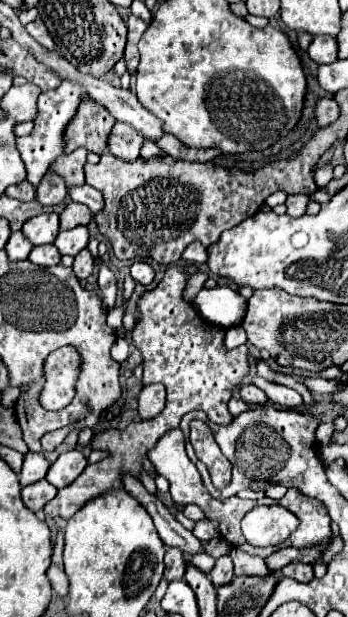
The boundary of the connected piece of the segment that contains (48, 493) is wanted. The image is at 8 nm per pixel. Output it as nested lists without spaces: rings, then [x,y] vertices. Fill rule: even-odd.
[[[41,479],[39,483],[31,483],[29,487],[23,487],[21,497],[23,497],[23,503],[31,511],[39,511],[55,497],[55,493],[57,493],[57,489],[53,485],[49,485],[45,479]]]

